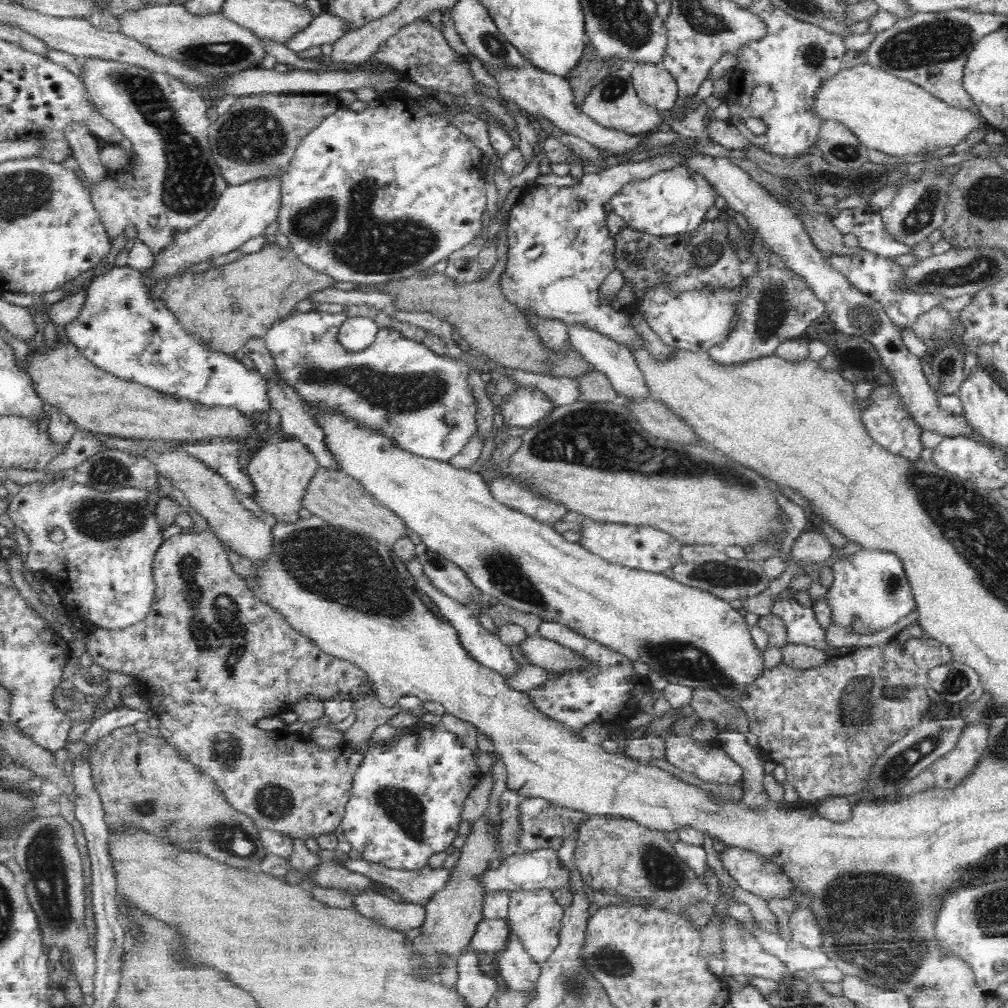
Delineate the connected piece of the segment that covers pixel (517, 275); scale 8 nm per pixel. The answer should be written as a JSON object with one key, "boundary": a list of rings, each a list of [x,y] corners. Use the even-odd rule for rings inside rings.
{"boundary":[[[701,144],[694,146],[692,150],[680,151],[676,154],[658,155],[647,158],[646,160],[626,163],[620,163],[616,166],[608,167],[606,170],[598,173],[587,173],[580,180],[578,186],[528,186],[519,191],[519,200],[512,208],[508,222],[507,234],[508,239],[508,258],[507,266],[500,278],[500,286],[504,295],[515,302],[524,312],[530,310],[538,317],[558,318],[566,324],[582,323],[591,330],[599,332],[608,339],[627,347],[631,350],[645,348],[643,334],[638,331],[632,324],[630,313],[627,310],[615,312],[612,307],[600,305],[598,298],[598,288],[604,282],[604,278],[610,274],[616,267],[616,247],[614,237],[611,236],[607,227],[607,214],[604,212],[604,206],[611,201],[611,198],[632,179],[648,178],[649,175],[656,171],[671,169],[680,165],[692,152],[700,154],[709,154],[716,157],[747,157],[744,150],[728,149],[720,144]],[[536,244],[544,246],[543,252],[535,260],[526,257],[526,250],[534,248]]]}

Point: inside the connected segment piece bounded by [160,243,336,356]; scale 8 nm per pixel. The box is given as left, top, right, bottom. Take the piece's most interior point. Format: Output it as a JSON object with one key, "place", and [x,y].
{"place":[224,307]}

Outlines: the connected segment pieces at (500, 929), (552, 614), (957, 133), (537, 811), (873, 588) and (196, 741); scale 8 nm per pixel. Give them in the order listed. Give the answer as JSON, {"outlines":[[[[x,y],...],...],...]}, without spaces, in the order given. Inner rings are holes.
{"outlines":[[[[507,918],[480,920],[472,942],[472,949],[484,956],[494,958],[498,952],[506,949],[510,940],[511,928]]],[[[305,402],[304,406],[312,414],[313,421],[317,424],[319,430],[323,432],[324,444],[329,454],[332,455],[333,462],[336,463],[336,469],[353,481],[358,481],[366,492],[369,492],[382,505],[396,513],[396,516],[400,517],[413,532],[420,535],[421,542],[424,542],[430,551],[455,562],[483,593],[498,598],[502,604],[522,613],[537,615],[544,621],[559,622],[583,634],[586,638],[592,638],[596,642],[622,653],[632,660],[644,662],[644,664],[650,666],[651,670],[659,673],[662,678],[666,678],[670,683],[688,685],[692,688],[702,687],[703,689],[715,691],[723,701],[742,702],[742,698],[744,694],[748,693],[750,686],[754,685],[763,676],[764,670],[766,670],[764,654],[754,644],[752,634],[750,634],[751,628],[746,624],[746,618],[740,614],[739,610],[734,610],[727,600],[718,598],[716,595],[710,594],[701,588],[685,585],[676,579],[664,576],[663,573],[629,569],[626,566],[605,561],[600,556],[586,550],[580,542],[579,544],[574,544],[574,542],[566,541],[552,525],[545,525],[538,522],[535,518],[530,518],[527,514],[509,509],[508,506],[496,502],[488,492],[487,484],[479,473],[476,474],[476,472],[469,472],[467,469],[452,466],[449,462],[441,462],[440,460],[435,460],[435,458],[426,458],[412,453],[400,447],[400,445],[396,445],[396,441],[388,437],[384,431],[365,427],[363,423],[358,422],[358,420],[342,411],[336,410],[334,407],[312,407],[312,404],[309,402]]],[[[869,62],[849,69],[841,68],[824,79],[816,89],[811,105],[818,120],[846,126],[867,151],[879,149],[894,157],[916,155],[918,151],[932,147],[946,151],[978,128],[985,132],[995,131],[984,119],[948,106],[921,86]]],[[[526,797],[516,816],[523,825],[520,847],[525,851],[550,848],[558,852],[587,819],[583,812],[557,806],[540,797]]],[[[861,547],[860,550],[846,558],[837,559],[831,568],[834,580],[825,597],[832,608],[832,624],[851,629],[851,632],[872,634],[872,632],[885,630],[898,623],[917,608],[904,563],[900,555],[892,551]]],[[[186,531],[173,534],[168,540],[162,541],[156,551],[153,560],[153,577],[156,590],[151,611],[142,622],[127,626],[123,629],[108,630],[98,628],[88,634],[85,652],[93,658],[93,663],[98,664],[106,672],[122,672],[131,676],[138,683],[138,694],[148,699],[149,710],[156,714],[160,720],[160,736],[171,744],[180,758],[191,762],[202,774],[212,778],[223,790],[226,800],[241,814],[252,819],[259,830],[268,829],[280,831],[294,839],[316,839],[321,835],[335,833],[343,824],[346,815],[347,802],[352,794],[352,784],[355,772],[358,770],[363,754],[350,751],[341,747],[336,749],[324,749],[318,746],[312,736],[306,736],[303,732],[290,733],[288,728],[280,730],[263,730],[257,727],[256,722],[264,717],[278,716],[280,712],[292,711],[297,702],[302,702],[308,696],[315,696],[318,700],[326,701],[332,698],[345,701],[358,701],[360,698],[368,698],[374,691],[374,686],[368,673],[353,662],[329,655],[324,652],[310,637],[303,635],[299,630],[290,625],[290,621],[284,617],[274,606],[262,601],[254,594],[250,584],[233,569],[226,549],[219,543],[214,533]]]]}

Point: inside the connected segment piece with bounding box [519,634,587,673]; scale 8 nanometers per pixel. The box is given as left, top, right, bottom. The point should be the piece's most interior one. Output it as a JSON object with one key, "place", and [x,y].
{"place":[547,654]}

